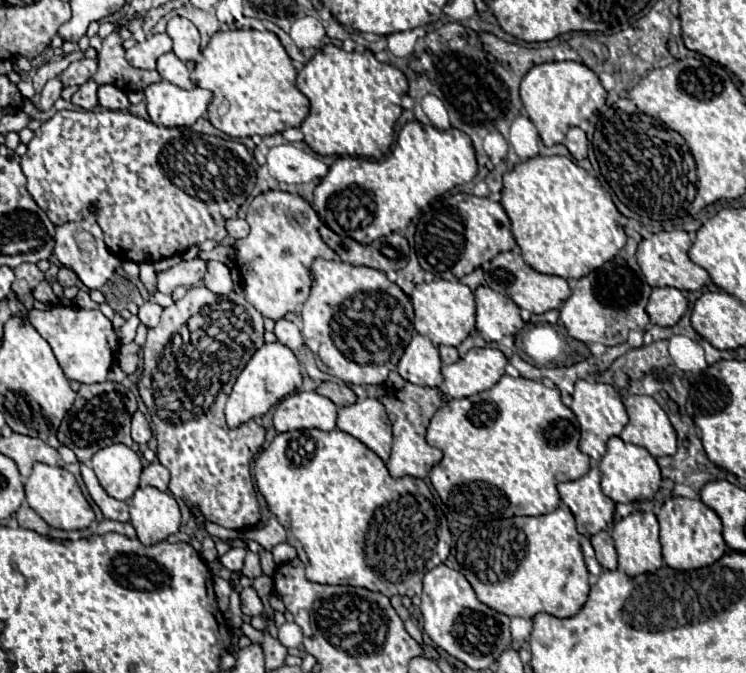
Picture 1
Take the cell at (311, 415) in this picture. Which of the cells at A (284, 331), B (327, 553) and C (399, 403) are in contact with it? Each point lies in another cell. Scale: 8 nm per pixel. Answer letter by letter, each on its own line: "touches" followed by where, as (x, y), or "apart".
A: apart
B: touches (306, 428)
C: apart

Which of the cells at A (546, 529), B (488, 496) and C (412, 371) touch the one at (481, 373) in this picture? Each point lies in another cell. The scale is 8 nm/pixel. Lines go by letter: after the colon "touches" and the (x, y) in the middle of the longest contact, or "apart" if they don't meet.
A: apart
B: touches (478, 391)
C: touches (442, 376)

